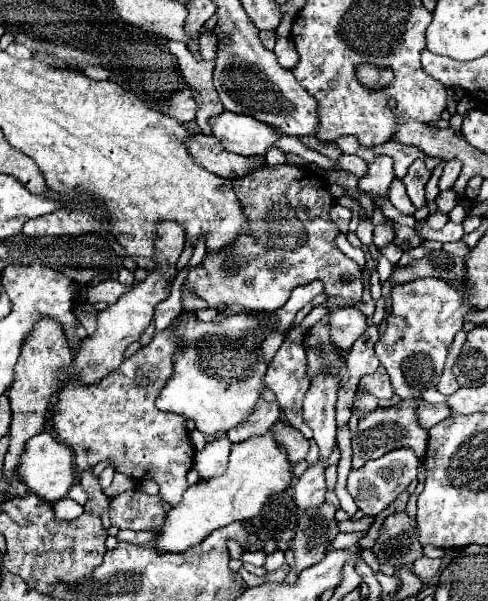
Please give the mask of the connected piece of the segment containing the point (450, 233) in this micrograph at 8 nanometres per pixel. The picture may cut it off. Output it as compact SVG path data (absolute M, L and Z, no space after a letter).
M417 222L417 226L419 226L419 234L425 238L425 240L437 240L437 242L457 242L457 240L461 240L463 238L463 226L461 224L453 224L453 222L447 222L441 230L431 230L431 228L427 228L427 224L425 222Z

